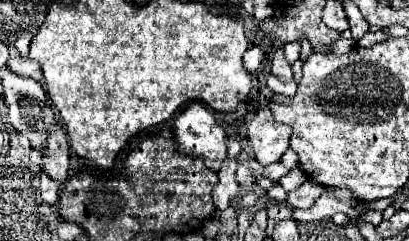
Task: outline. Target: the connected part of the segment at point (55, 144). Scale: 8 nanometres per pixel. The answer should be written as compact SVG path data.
M56 123L48 145L44 149L44 165L42 169L56 181L66 183L68 181L68 159L70 159L70 147L68 147L68 137L62 131L62 127Z

